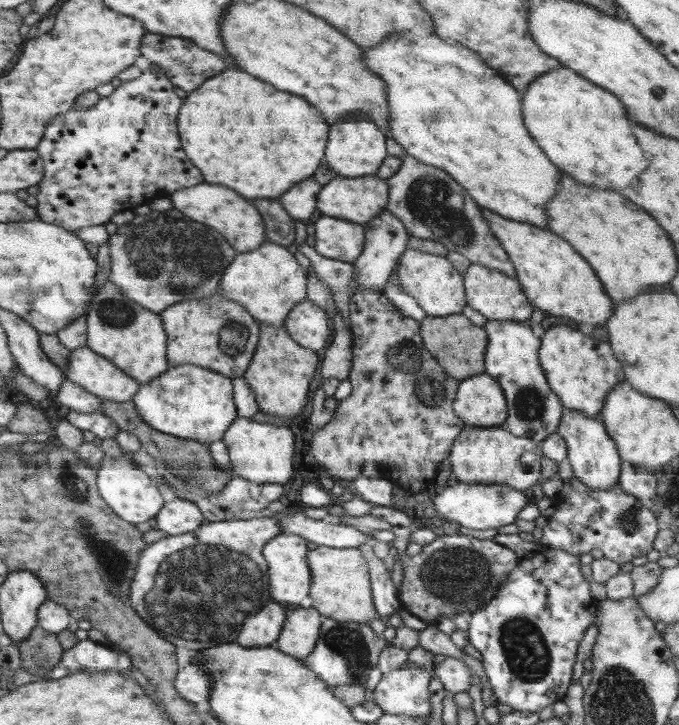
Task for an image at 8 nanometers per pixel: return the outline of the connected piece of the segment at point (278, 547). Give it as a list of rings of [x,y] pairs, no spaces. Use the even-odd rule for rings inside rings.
[[[280,533],[262,549],[262,554],[269,566],[270,596],[276,602],[298,604],[309,596],[313,584],[313,572],[309,568],[309,554],[306,538],[292,533]]]

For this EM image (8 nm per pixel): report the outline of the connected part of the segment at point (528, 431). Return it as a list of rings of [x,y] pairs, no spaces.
[[[488,319],[484,328],[489,336],[489,348],[485,354],[485,373],[498,378],[498,382],[506,386],[506,394],[510,394],[510,422],[506,422],[505,428],[514,435],[541,444],[546,437],[557,432],[564,416],[564,404],[550,390],[544,369],[541,362],[538,362],[540,338],[536,338],[532,330],[520,322]]]

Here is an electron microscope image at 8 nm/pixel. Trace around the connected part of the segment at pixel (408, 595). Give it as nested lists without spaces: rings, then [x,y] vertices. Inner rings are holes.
[[[454,534],[436,537],[420,553],[400,554],[395,561],[402,564],[402,607],[428,626],[434,626],[441,617],[451,619],[462,612],[472,614],[486,608],[516,568],[518,556],[492,539]]]

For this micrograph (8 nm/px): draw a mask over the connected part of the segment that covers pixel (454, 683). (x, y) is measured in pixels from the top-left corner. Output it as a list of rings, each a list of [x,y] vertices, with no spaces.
[[[447,657],[444,662],[433,664],[432,676],[438,678],[450,694],[467,692],[471,687],[468,666],[456,658]]]

